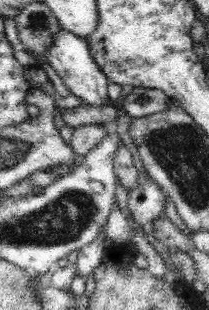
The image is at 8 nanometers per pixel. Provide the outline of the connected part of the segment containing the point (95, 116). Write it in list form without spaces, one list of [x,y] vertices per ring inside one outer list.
[[[81,104],[69,110],[63,109],[61,113],[62,123],[71,129],[83,125],[110,125],[109,130],[113,131],[118,122],[118,114],[114,106],[88,106]]]

